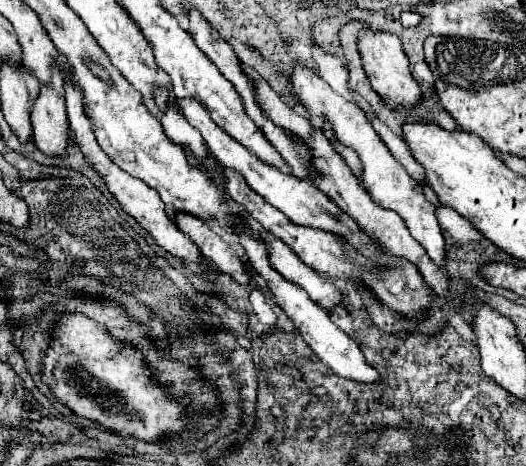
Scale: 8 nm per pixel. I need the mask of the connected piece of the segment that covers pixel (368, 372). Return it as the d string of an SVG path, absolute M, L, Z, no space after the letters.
M237 224L235 228L237 228L239 244L243 244L243 248L245 248L245 252L247 252L247 258L251 260L255 272L265 278L267 286L269 286L271 292L275 294L277 306L293 320L293 324L297 326L299 334L301 334L303 340L309 344L309 348L319 356L319 360L321 360L323 364L327 364L327 366L329 366L337 376L341 376L341 378L349 378L349 380L355 380L355 382L359 382L359 384L377 384L377 382L381 380L381 376L379 376L379 372L377 372L371 364L367 364L367 360L365 360L365 356L363 356L363 352L361 352L361 348L359 348L359 344L357 344L355 340L351 340L339 326L335 326L333 320L329 318L327 310L325 310L325 308L319 308L319 304L315 304L303 288L299 288L297 284L289 282L287 278L279 276L279 272L275 272L275 270L271 268L271 264L269 264L269 260L267 260L267 248L263 248L263 244L259 244L259 240L251 240L251 232L247 232L247 230L245 230L243 226L239 226L239 224Z

